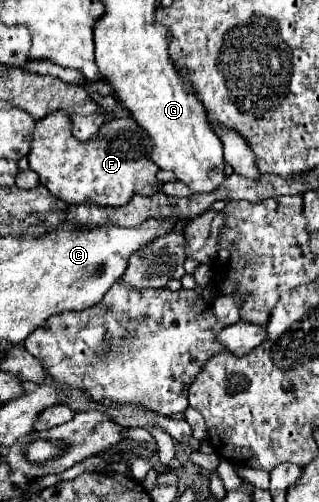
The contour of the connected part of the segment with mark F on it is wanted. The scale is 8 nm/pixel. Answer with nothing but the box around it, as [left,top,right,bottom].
[29,111,159,207]

